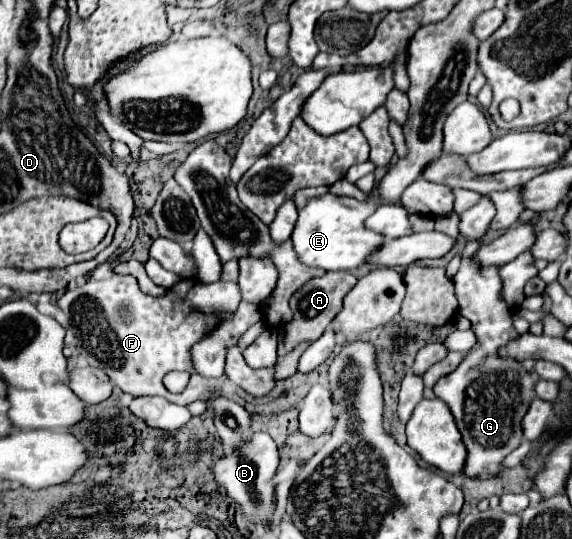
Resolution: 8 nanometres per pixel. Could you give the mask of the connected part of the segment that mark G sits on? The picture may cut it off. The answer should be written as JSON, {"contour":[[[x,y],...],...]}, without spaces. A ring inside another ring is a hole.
{"contour":[[[486,196],[474,208],[460,214],[460,234],[464,236],[466,244],[462,248],[464,258],[460,270],[454,276],[454,294],[458,300],[458,312],[472,322],[476,346],[464,356],[454,372],[434,384],[434,394],[450,406],[460,428],[468,450],[462,474],[472,480],[486,480],[496,476],[502,470],[504,458],[520,446],[524,438],[522,416],[526,416],[532,400],[536,398],[534,384],[538,382],[538,376],[524,370],[520,360],[500,356],[500,348],[510,340],[516,340],[520,334],[516,332],[510,318],[512,308],[502,298],[502,278],[498,268],[478,268],[478,264],[470,260],[494,214],[494,204],[490,204]]]}

